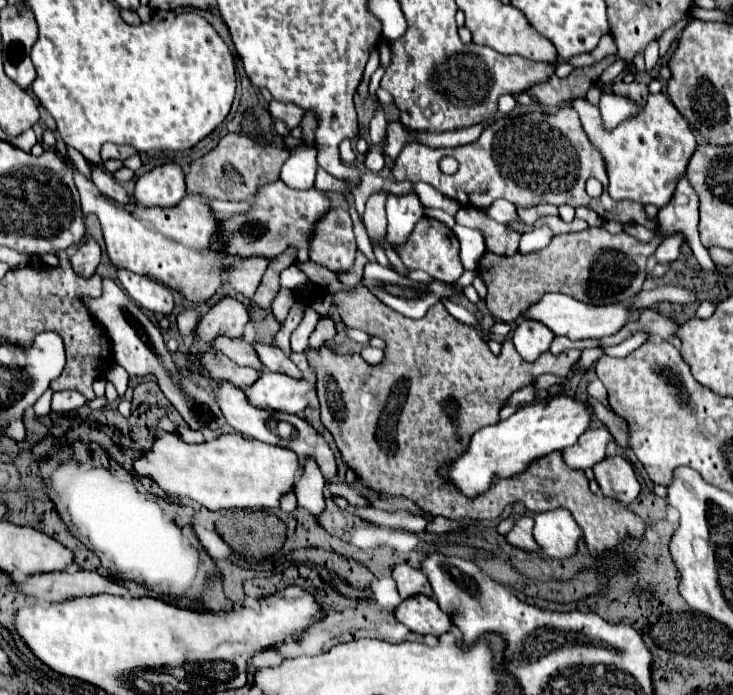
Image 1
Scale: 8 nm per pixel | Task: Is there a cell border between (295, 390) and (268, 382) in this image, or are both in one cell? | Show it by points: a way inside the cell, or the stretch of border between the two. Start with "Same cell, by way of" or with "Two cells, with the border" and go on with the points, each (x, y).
Same cell, by way of (282, 385)

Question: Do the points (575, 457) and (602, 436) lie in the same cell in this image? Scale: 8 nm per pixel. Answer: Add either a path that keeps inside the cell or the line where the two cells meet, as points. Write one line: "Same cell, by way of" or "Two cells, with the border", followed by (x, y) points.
Same cell, by way of (576, 457)

